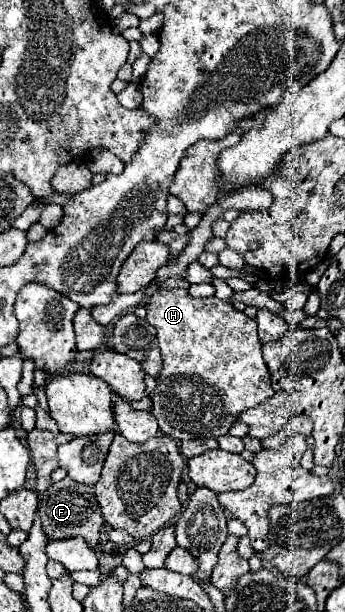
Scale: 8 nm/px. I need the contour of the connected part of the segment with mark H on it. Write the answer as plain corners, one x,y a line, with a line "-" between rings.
187,289
155,291
147,303
147,321
157,329
159,349
163,357
163,371
157,377
157,391
153,393
153,409
159,429
177,439
221,437
237,421
239,413
259,405
273,395
269,369
261,357
261,341
257,337
257,321
243,311
235,311
231,303
217,297
195,299

